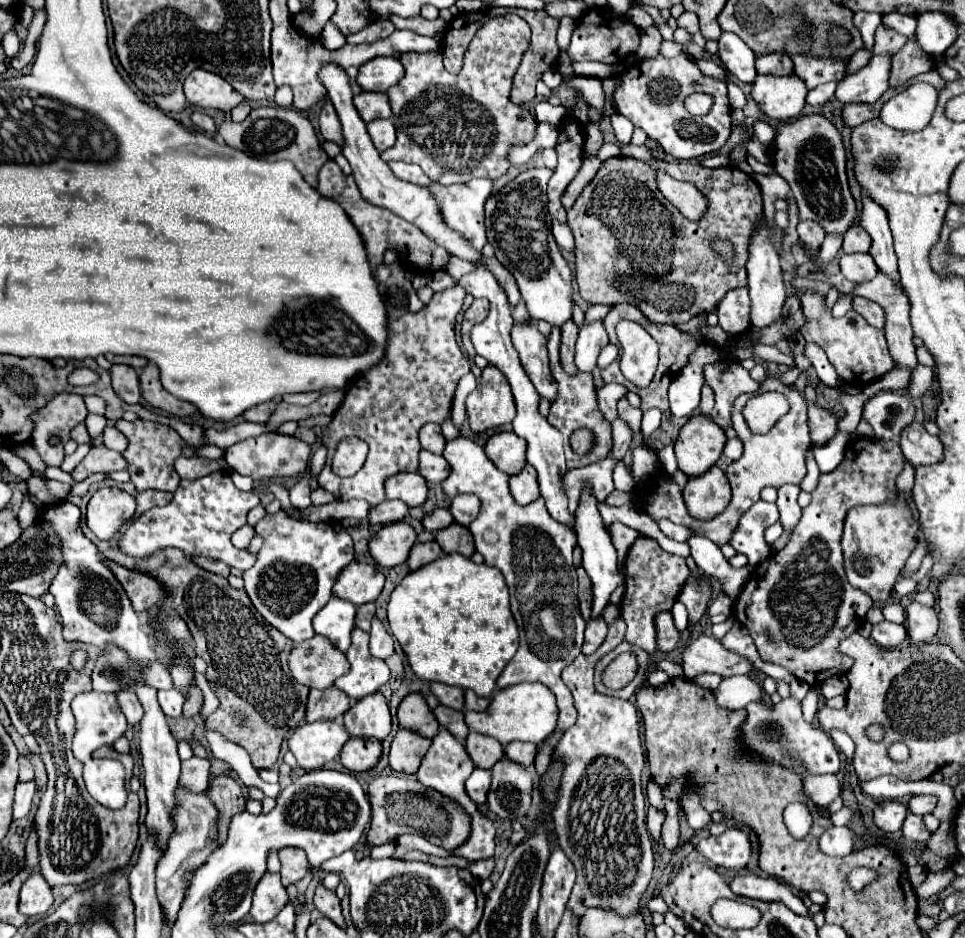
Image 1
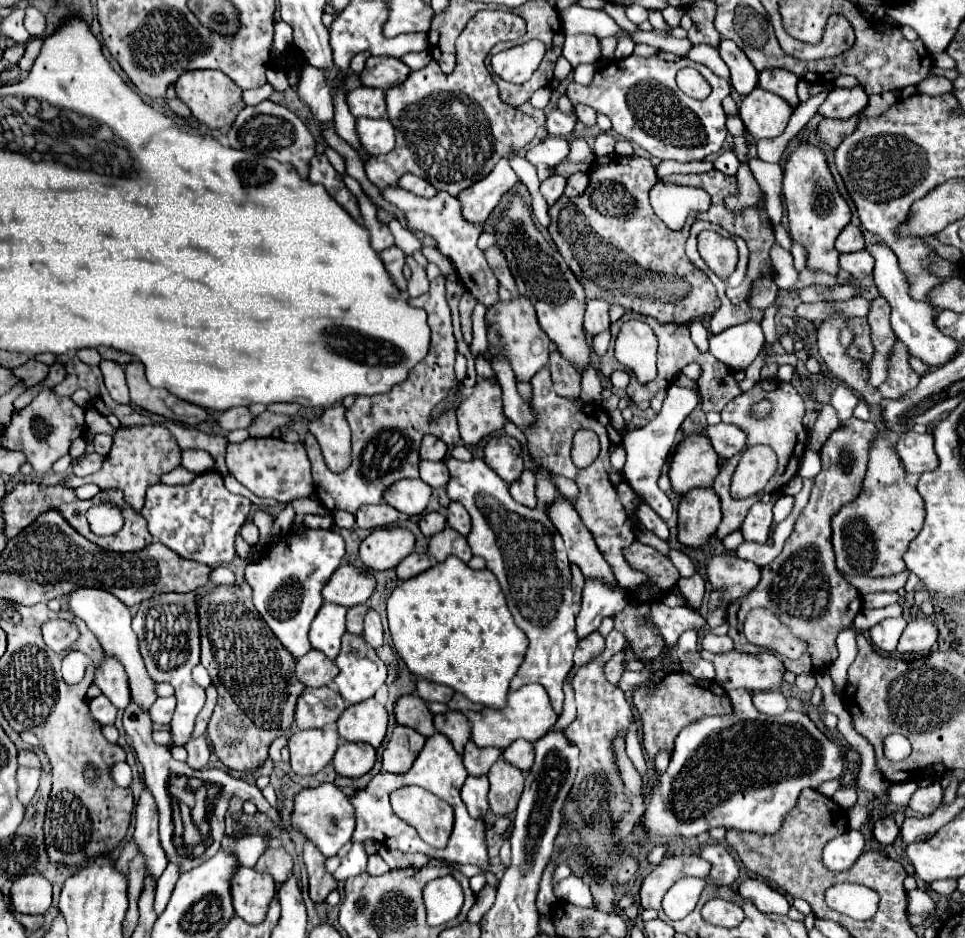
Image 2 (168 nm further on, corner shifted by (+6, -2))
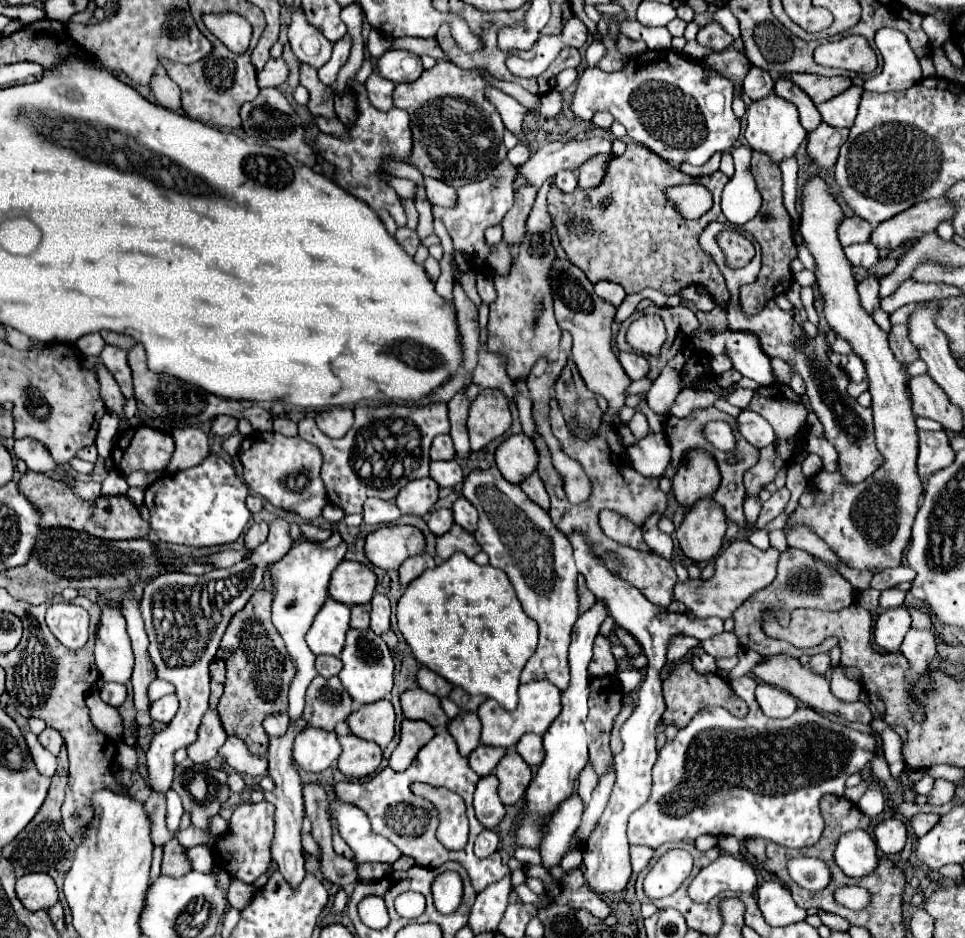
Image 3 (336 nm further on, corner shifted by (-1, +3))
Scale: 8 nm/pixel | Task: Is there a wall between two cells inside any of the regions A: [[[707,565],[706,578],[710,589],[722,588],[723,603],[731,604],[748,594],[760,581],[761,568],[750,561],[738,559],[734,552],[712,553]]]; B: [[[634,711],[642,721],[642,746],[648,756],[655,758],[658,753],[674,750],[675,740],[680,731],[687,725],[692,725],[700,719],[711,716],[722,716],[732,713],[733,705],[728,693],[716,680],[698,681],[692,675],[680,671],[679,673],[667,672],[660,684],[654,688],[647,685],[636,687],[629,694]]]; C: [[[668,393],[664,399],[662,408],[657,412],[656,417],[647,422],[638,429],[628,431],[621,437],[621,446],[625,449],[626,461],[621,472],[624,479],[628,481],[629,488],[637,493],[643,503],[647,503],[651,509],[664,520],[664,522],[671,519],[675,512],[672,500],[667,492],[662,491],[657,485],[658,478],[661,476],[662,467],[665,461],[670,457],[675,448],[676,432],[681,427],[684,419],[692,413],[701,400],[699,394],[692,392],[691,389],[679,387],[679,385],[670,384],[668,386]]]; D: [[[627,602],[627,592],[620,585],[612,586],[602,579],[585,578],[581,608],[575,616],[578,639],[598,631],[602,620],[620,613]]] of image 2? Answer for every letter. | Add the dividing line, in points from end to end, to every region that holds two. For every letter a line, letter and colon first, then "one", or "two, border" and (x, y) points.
A: one
B: one
C: one
D: one

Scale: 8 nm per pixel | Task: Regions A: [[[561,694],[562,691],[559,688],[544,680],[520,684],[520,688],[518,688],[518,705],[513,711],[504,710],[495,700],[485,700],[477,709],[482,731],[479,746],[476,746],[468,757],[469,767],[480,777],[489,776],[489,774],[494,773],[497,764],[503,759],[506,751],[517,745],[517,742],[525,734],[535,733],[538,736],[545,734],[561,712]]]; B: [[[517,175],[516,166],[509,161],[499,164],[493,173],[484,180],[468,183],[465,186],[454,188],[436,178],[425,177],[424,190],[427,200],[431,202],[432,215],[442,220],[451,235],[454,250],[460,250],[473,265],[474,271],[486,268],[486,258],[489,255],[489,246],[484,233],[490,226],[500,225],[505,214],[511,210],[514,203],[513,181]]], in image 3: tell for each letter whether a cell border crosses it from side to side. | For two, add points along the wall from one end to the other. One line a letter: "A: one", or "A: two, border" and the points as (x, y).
A: two, border (480, 743), (494, 745), (507, 749)
B: two, border (456, 189), (457, 203), (455, 205), (452, 207), (433, 206)

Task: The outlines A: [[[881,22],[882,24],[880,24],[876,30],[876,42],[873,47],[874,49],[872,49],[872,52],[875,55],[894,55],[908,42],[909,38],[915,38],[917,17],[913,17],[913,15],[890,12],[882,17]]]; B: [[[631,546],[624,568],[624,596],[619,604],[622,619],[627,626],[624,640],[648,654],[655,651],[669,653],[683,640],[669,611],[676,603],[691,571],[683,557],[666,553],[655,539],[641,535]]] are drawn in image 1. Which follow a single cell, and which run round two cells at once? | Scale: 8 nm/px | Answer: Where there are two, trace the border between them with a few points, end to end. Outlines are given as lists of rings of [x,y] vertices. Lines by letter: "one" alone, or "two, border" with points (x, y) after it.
A: two, border (882, 24), (904, 34), (908, 38)
B: two, border (668, 612), (666, 610), (660, 611), (653, 618), (657, 650)

